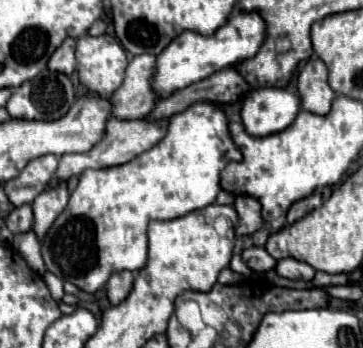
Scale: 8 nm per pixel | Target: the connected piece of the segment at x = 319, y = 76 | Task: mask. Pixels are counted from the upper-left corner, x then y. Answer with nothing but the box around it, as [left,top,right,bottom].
[297,59,335,113]

